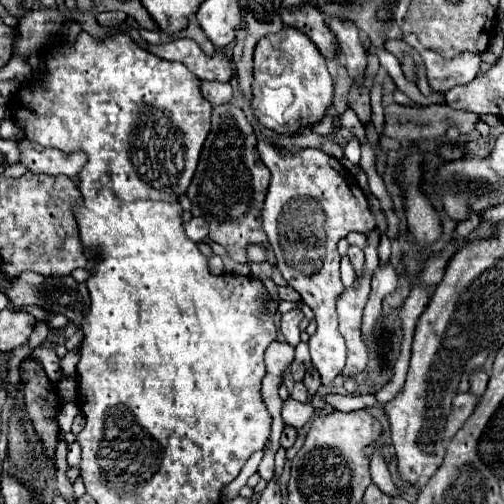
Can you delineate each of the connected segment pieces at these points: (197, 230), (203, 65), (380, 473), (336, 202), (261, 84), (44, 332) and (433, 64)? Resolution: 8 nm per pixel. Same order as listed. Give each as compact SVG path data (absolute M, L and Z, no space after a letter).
M193 217L189 223L185 223L185 233L193 241L203 241L209 233L209 225L205 225L205 219Z
M177 39L163 45L149 45L149 51L161 59L183 63L199 79L229 81L233 75L233 67L227 57L223 57L217 51L211 57L205 55L201 47L191 39Z
M379 447L373 449L373 453L371 453L369 459L371 459L371 461L369 461L369 471L371 471L371 479L373 479L373 483L375 483L383 493L387 493L387 495L391 495L391 497L403 495L405 491L403 491L401 487L397 487L397 485L389 479L387 463L385 463L383 453L381 453Z
M258 141L257 151L271 171L271 187L261 217L275 251L275 267L315 313L317 331L309 337L311 361L321 373L321 381L329 385L345 367L345 341L337 331L335 313L335 299L343 291L337 243L351 231L373 231L375 219L355 177L335 157L321 149L281 151L266 141Z
M285 25L279 33L259 39L253 57L253 111L261 125L277 133L297 133L301 127L317 123L333 103L333 79L327 69L327 59L315 51L315 43L299 29Z
M37 321L35 324L35 329L29 338L28 345L31 348L35 348L38 344L44 342L49 334L50 327L46 322Z
M423 49L421 57L425 61L429 85L439 93L447 93L449 89L453 89L457 85L471 83L477 77L479 65L481 65L481 53L479 51L477 53L465 51L453 59L445 59L437 51Z

